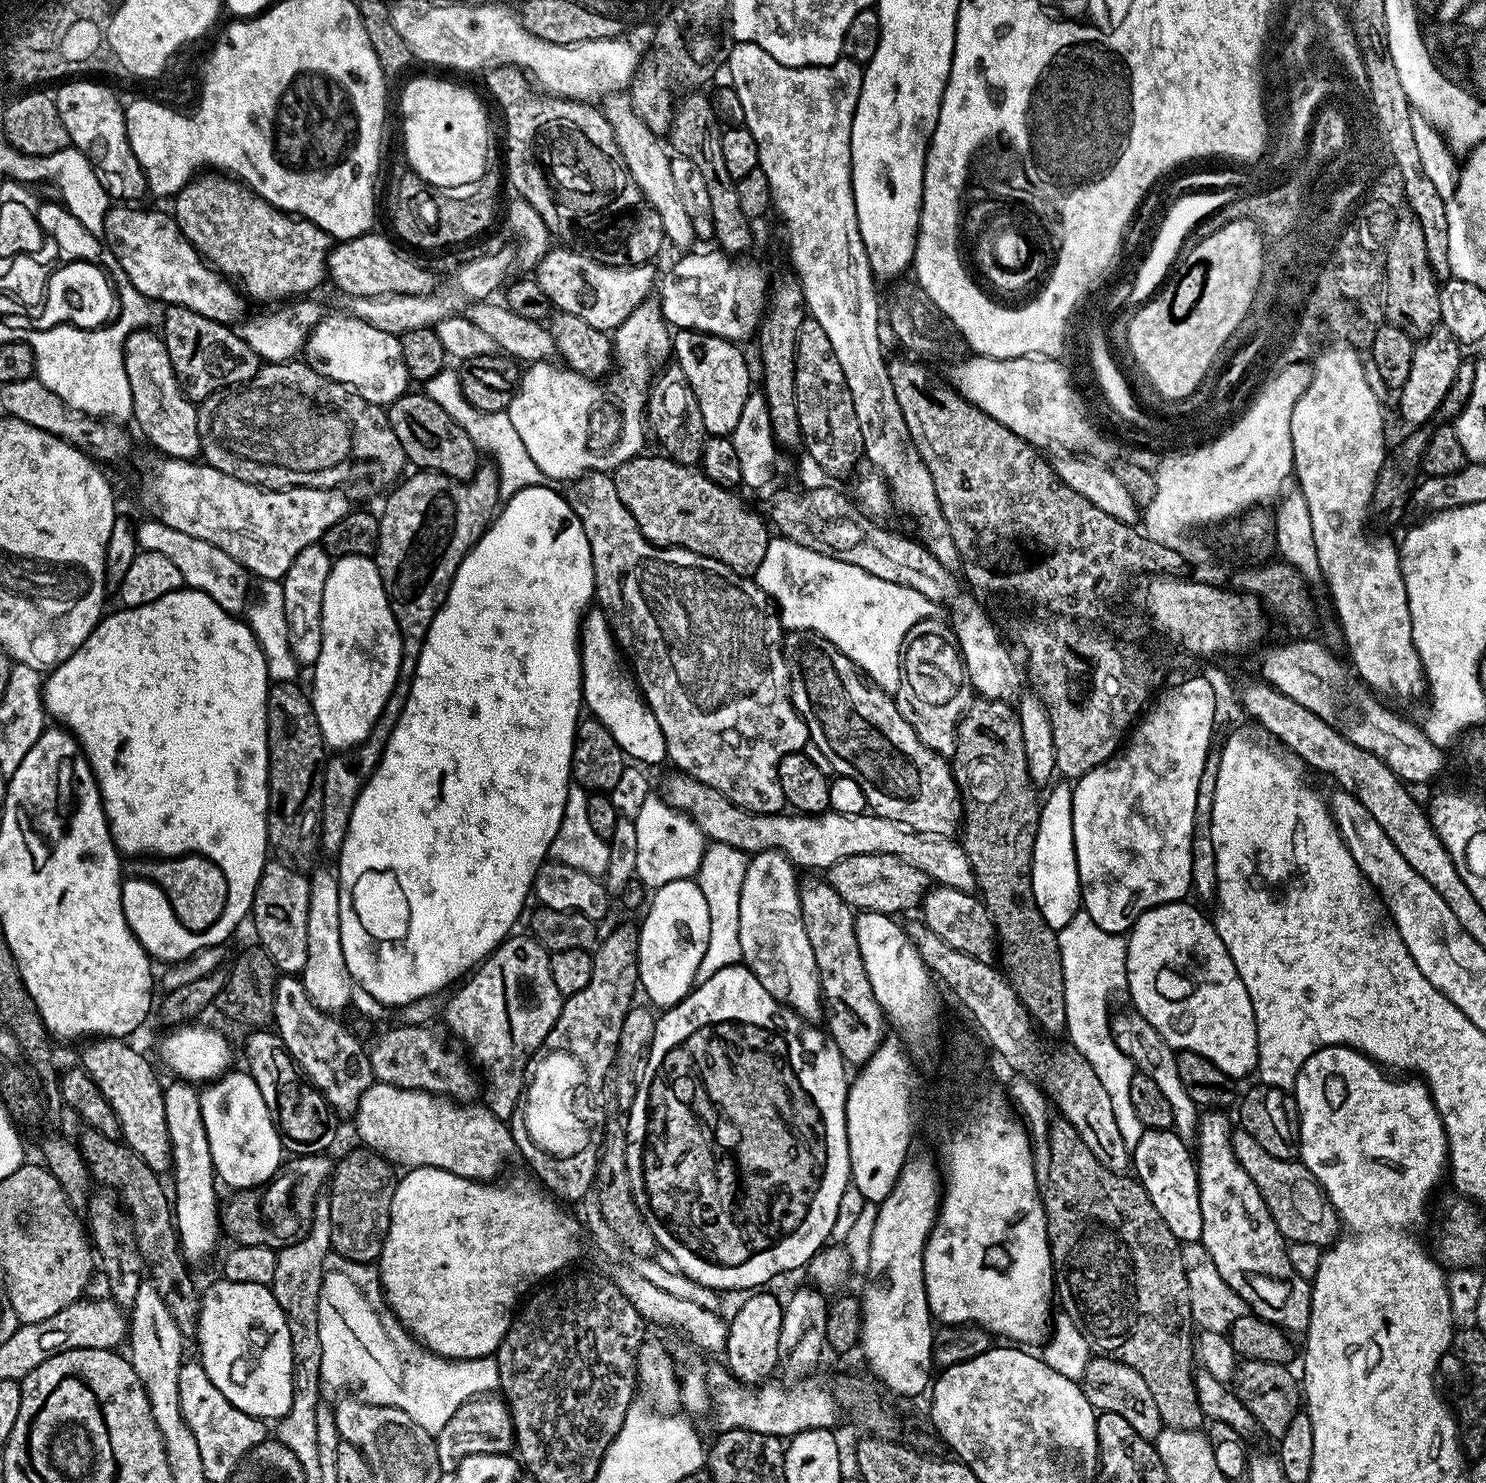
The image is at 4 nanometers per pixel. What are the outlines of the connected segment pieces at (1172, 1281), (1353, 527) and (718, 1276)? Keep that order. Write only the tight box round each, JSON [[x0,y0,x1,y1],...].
[[1042,1118,1206,1430],[1290,346,1426,700],[626,963,852,1292]]

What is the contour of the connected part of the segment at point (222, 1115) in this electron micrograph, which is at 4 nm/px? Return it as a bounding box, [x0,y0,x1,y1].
[200,1070,282,1190]

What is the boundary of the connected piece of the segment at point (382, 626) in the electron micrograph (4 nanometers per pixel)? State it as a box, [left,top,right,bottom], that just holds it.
[311,556,402,750]

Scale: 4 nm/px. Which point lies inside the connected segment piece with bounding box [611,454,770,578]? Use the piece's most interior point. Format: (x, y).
(676, 506)

